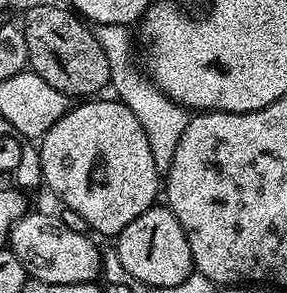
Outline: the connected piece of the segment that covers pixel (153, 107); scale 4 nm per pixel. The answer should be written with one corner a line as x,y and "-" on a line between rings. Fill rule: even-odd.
105,24
95,26
94,32
101,48
105,48
105,57
109,59
110,89
115,90
114,97
124,102
129,112
133,112
133,116
137,116
141,128
145,128
145,136
149,139
149,152
153,152
153,164
157,164
160,172
166,172
169,164
173,164
173,152
177,152
177,140
181,140
181,132
185,132
185,124
189,117
187,107
160,92
141,69
137,61
137,50
133,45
131,26

